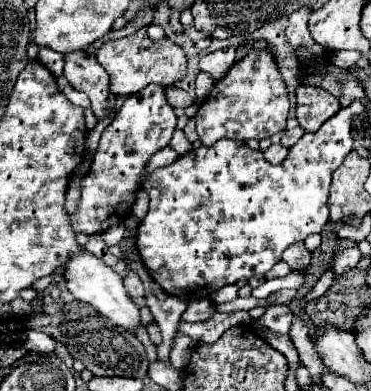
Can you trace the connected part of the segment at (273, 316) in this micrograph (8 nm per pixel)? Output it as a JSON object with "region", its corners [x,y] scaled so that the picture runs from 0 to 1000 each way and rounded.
{"region":[[[771,777],[728,783],[701,818],[685,818],[685,834],[733,844],[744,854],[776,854],[782,849],[782,829],[787,829],[787,793]]]}

